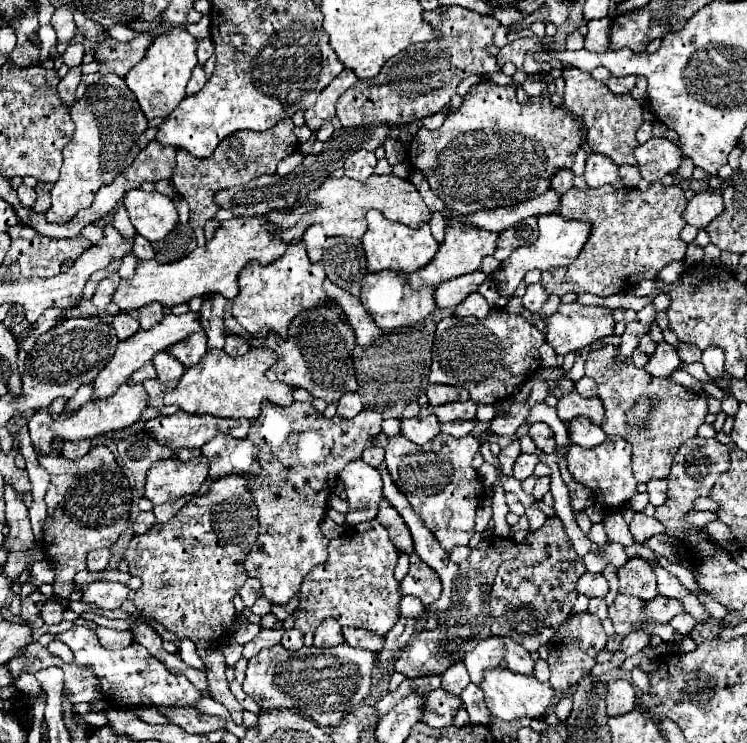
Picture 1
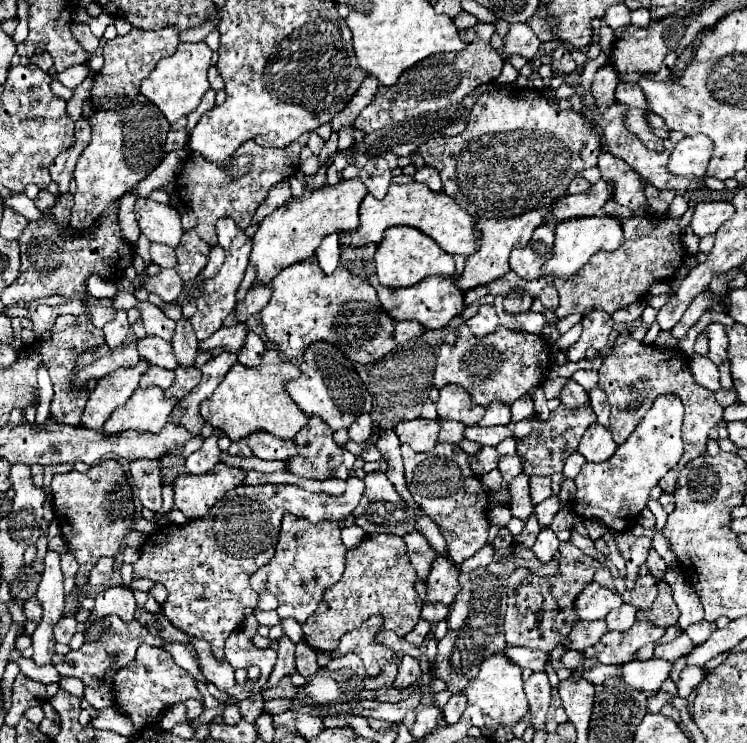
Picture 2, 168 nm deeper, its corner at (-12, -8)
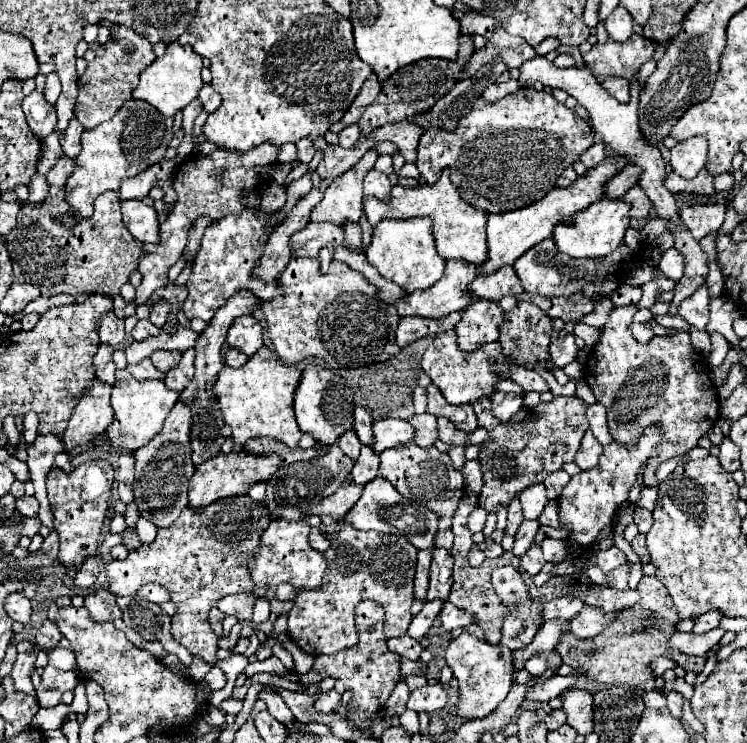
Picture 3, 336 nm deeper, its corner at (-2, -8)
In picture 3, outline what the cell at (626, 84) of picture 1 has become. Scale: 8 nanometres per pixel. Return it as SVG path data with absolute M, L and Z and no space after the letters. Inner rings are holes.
M606 78L602 82L602 86L618 100L618 102L626 102L630 100L630 82L622 80L622 78Z

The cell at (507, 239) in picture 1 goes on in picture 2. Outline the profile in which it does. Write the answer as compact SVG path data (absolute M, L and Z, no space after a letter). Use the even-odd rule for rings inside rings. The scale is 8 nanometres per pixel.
M540 226L526 248L518 248L510 254L510 268L524 280L534 280L542 276L542 264L552 258L552 228Z

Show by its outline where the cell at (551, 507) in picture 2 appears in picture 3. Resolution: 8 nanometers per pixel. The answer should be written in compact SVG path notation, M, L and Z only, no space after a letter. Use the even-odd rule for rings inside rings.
M524 520L524 524L516 532L516 542L514 542L514 548L512 548L516 556L522 556L522 552L526 552L526 548L534 542L534 536L536 536L538 530L540 530L538 520Z

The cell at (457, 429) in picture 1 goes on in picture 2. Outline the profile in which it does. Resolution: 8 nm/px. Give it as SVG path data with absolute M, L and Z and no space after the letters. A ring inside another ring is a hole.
M440 420L442 428L440 428L440 436L438 442L450 442L450 444L458 444L464 438L464 424L462 422L454 422L454 420Z

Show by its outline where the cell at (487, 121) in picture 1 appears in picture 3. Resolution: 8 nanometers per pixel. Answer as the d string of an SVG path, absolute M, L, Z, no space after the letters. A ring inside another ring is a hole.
M520 88L514 94L504 96L498 102L486 102L478 98L472 110L458 122L458 128L452 134L444 130L432 128L422 134L418 144L418 160L416 166L422 178L430 184L438 182L444 170L450 174L450 182L458 188L460 196L474 208L484 212L510 212L524 206L534 204L542 196L546 196L554 186L556 178L570 168L572 164L580 162L580 156L594 144L590 124L580 118L574 110L566 108L564 104L556 102L548 90L534 90L534 88Z

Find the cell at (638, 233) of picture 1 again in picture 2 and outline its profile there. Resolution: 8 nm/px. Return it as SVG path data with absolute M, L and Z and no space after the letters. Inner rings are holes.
M620 218L624 226L624 244L614 252L600 252L584 264L572 280L554 280L554 286L560 296L560 306L556 308L558 318L566 318L568 314L586 314L588 310L604 310L612 314L618 308L634 304L642 300L654 282L668 280L684 262L684 248L680 242L678 220L674 218Z

